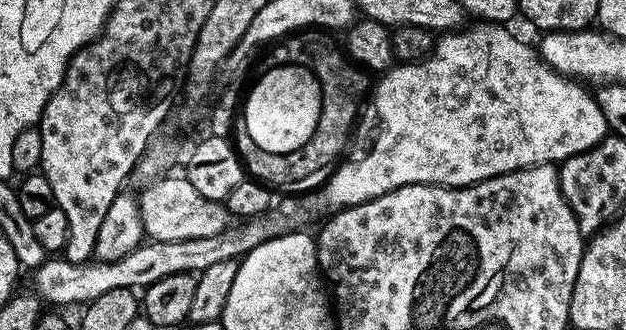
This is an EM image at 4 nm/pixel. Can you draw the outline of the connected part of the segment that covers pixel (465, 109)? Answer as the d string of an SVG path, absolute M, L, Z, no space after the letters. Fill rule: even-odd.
M490 21L476 24L442 34L431 54L424 59L418 59L415 63L396 62L378 76L379 84L376 87L374 84L373 95L375 91L379 136L368 155L361 156L356 163L340 162L323 186L294 197L283 197L266 215L240 222L235 225L239 227L232 226L213 237L168 243L147 241L133 253L108 263L71 263L62 257L49 257L41 266L34 268L34 294L44 304L51 303L47 305L64 309L70 303L89 304L101 297L101 293L109 293L109 289L146 289L161 277L169 277L173 273L198 273L209 269L209 265L217 265L217 261L238 260L249 254L257 244L300 225L307 225L303 223L325 211L334 213L344 207L356 207L405 185L428 183L431 187L471 187L482 179L492 179L525 167L536 167L542 163L558 165L577 153L585 153L606 137L609 130L605 114L598 107L596 96L586 86L553 70L534 46L522 43L513 32L506 31L506 26Z

